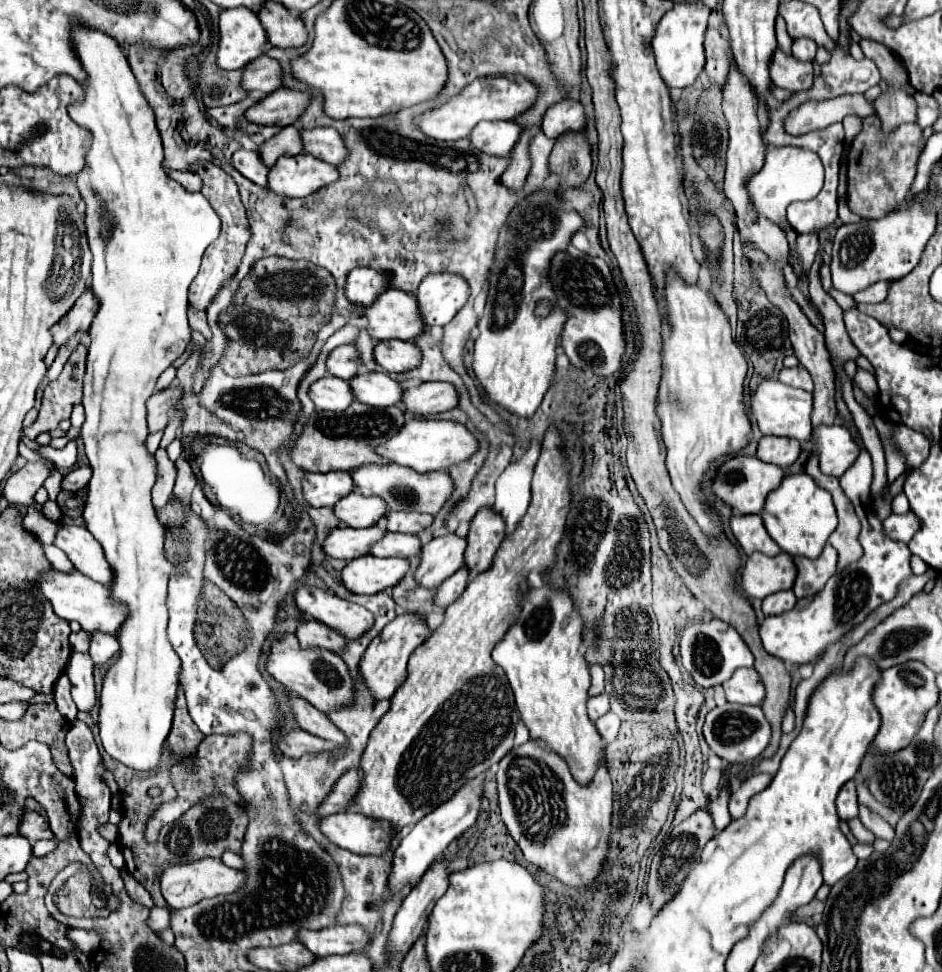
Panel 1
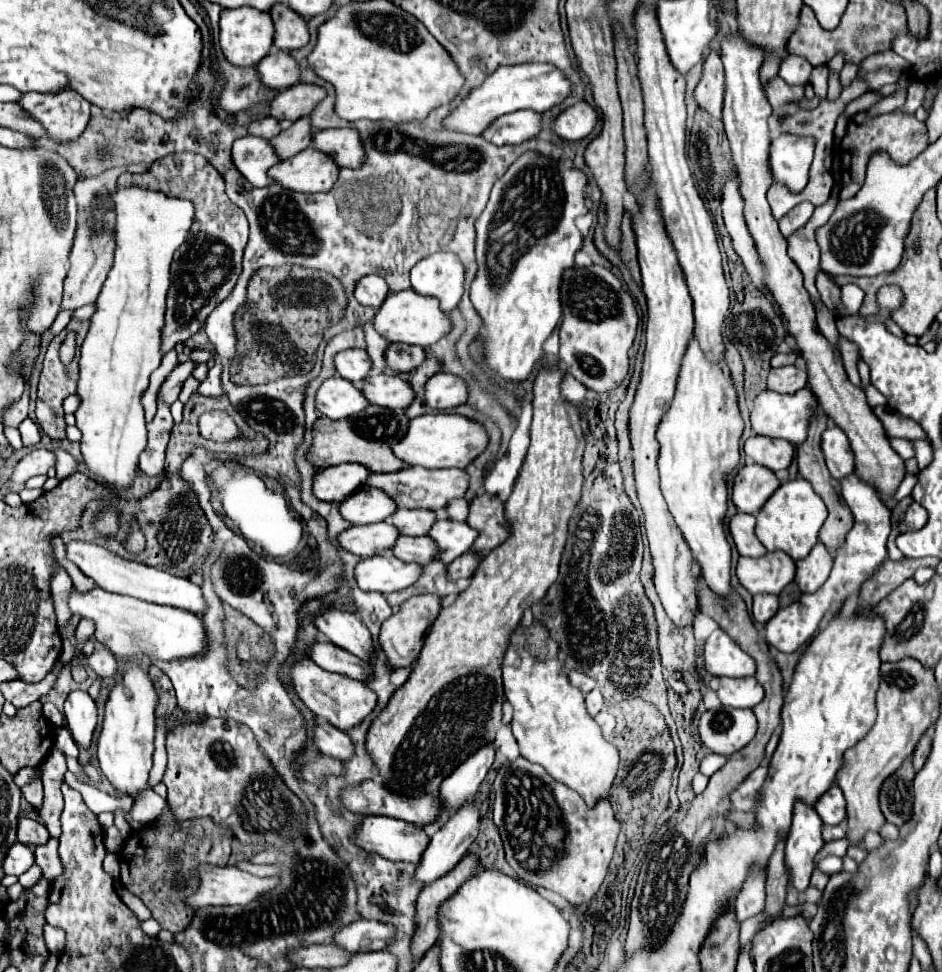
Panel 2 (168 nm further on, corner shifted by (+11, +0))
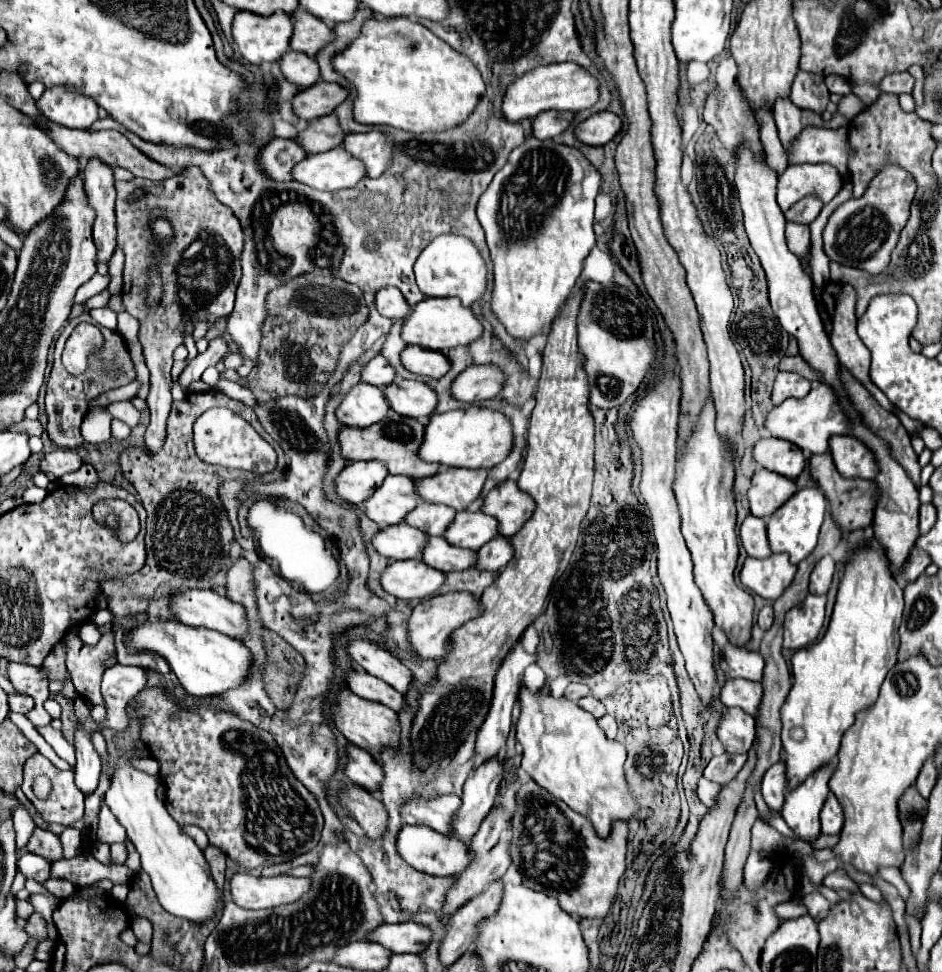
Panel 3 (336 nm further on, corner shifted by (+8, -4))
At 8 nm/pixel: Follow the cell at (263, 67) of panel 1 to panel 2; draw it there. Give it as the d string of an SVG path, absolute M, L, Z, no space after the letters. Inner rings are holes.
M276 51L272 55L266 55L258 65L256 71L260 75L260 81L270 89L286 89L294 83L298 83L298 65L296 61L284 53Z

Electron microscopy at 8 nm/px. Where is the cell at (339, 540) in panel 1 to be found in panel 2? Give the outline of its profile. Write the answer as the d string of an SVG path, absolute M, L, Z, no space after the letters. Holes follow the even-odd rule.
M374 523L374 525L352 525L338 535L338 547L346 549L358 557L372 557L384 555L388 549L394 547L398 539L398 531L388 523Z

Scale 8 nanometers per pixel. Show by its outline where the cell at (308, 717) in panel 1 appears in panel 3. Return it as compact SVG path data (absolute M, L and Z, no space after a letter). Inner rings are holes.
M349 745L349 761L345 767L345 775L351 779L351 783L365 787L365 791L377 793L377 787L381 787L383 779L383 767L367 751Z

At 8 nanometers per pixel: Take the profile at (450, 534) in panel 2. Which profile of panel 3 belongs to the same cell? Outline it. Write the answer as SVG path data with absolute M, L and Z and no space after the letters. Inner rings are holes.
M459 511L451 527L445 531L445 539L451 545L477 551L497 535L497 521L483 511Z

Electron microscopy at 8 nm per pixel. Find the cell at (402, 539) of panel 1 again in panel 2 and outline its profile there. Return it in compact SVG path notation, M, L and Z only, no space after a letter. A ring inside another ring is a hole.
M400 535L398 543L394 543L392 553L398 559L402 559L402 561L424 565L424 563L428 563L428 561L434 559L434 555L436 555L436 543L430 537L426 537L426 535L424 537L406 537L406 535Z

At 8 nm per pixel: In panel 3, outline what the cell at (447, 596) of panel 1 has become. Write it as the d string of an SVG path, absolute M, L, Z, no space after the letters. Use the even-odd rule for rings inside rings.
M497 535L477 551L477 569L499 571L501 567L505 567L509 563L511 557L513 557L511 539Z

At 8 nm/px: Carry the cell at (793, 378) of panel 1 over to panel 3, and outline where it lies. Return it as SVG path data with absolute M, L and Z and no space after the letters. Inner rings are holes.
M779 373L773 385L773 405L783 403L787 397L805 397L811 389L811 383L795 373Z

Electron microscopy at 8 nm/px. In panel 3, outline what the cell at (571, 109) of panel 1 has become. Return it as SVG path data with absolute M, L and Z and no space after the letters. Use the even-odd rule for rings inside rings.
M603 111L603 113L597 113L597 115L585 119L575 129L575 135L579 141L583 141L587 145L605 145L615 135L619 135L621 125L623 125L623 121L619 115L615 115L611 111Z

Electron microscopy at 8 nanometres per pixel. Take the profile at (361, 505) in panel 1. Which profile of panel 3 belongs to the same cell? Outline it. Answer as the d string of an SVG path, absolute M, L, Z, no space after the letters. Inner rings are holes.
M389 475L371 499L363 503L365 515L381 527L405 521L405 515L419 505L421 497L415 491L415 479Z

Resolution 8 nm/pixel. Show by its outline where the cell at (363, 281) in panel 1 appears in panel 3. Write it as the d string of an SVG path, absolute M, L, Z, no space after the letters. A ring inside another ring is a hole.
M395 287L381 289L375 297L375 305L377 305L379 313L389 319L405 319L411 309L409 303L405 301L405 297L401 295L401 291Z

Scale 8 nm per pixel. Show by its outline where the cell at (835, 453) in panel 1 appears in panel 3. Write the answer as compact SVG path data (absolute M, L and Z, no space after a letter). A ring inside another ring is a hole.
M833 435L829 439L829 449L835 467L843 477L877 477L877 459L861 439L853 435Z

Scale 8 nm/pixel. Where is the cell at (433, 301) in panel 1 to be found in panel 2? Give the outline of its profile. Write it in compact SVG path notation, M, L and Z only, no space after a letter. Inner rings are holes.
M434 253L412 269L412 289L436 297L444 313L450 313L464 293L464 267L454 253Z

